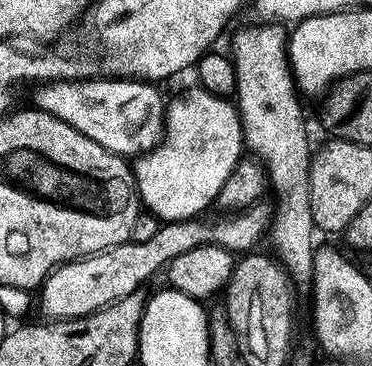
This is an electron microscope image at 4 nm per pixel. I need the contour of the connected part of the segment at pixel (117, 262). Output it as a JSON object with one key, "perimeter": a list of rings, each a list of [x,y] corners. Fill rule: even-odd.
{"perimeter":[[[257,203],[246,212],[228,215],[220,221],[209,219],[190,220],[184,223],[165,224],[160,233],[146,243],[123,243],[112,250],[99,255],[89,256],[75,263],[66,264],[51,272],[41,286],[42,295],[38,297],[39,308],[45,318],[52,321],[59,319],[79,319],[102,311],[120,300],[137,294],[142,285],[150,280],[161,268],[167,268],[176,258],[206,245],[217,245],[233,253],[248,253],[271,230],[272,209]]]}

